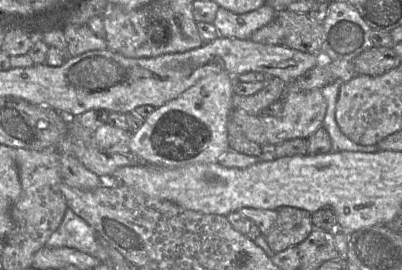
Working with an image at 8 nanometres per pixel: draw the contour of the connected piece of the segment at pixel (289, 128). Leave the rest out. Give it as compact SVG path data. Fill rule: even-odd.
M321 89L287 92L280 117L260 115L268 143L277 145L295 138L308 139L322 125L327 102Z

